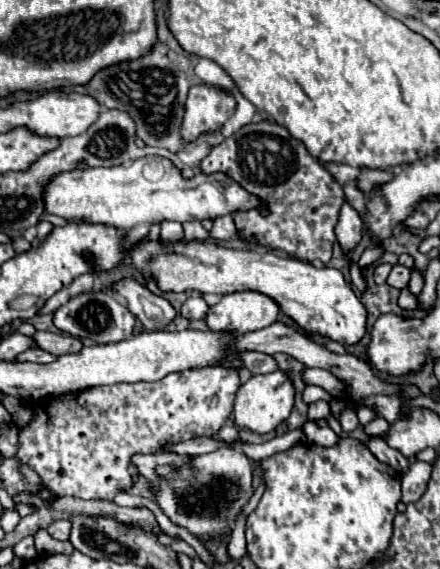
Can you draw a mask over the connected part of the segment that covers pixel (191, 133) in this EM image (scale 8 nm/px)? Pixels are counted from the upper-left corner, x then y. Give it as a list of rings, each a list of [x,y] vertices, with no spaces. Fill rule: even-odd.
[[[194,86],[188,92],[186,114],[182,122],[184,140],[192,142],[200,138],[202,132],[220,130],[228,116],[236,110],[236,100],[232,94],[212,88],[212,86]]]

